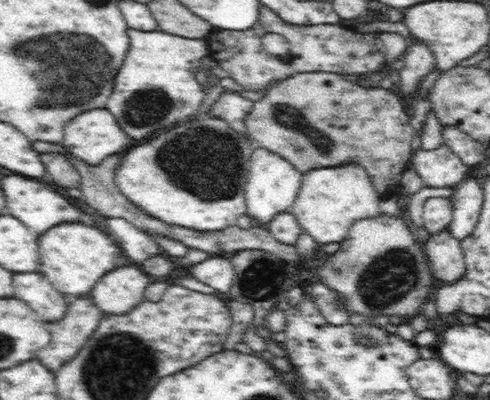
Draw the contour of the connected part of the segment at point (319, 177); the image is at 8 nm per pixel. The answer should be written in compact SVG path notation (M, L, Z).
M356 161L304 172L300 192L289 210L301 230L310 233L317 244L343 241L354 221L380 214L378 191L374 190L366 169Z

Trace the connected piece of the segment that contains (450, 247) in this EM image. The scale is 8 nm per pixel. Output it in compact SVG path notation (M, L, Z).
M448 228L428 233L428 238L422 242L422 250L430 261L435 278L441 278L444 284L457 281L457 278L465 274L461 240L454 237Z

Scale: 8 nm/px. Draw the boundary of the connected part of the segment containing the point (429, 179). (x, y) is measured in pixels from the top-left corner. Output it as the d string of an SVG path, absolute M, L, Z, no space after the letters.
M444 144L433 150L420 149L412 159L426 186L456 186L468 176L466 163Z

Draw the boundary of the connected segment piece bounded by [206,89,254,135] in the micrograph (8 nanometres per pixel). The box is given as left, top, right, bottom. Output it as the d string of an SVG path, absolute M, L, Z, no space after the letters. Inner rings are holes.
M226 89L218 96L218 100L212 107L206 108L206 112L209 116L216 116L228 121L228 124L232 125L232 128L236 129L238 133L246 135L244 120L252 108L253 102L254 99L249 96Z

